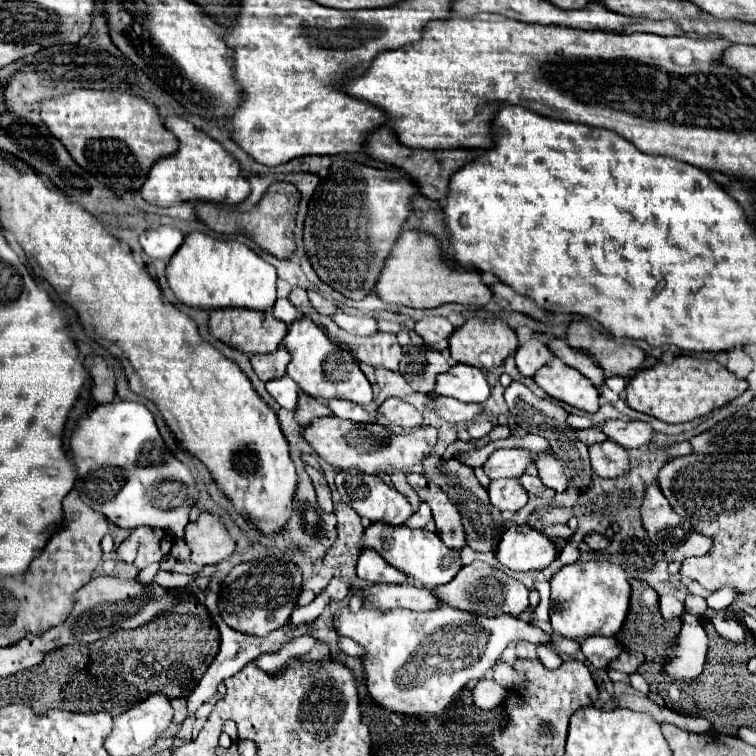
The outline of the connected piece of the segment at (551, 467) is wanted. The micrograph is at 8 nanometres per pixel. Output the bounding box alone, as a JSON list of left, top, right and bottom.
[536,453,568,491]

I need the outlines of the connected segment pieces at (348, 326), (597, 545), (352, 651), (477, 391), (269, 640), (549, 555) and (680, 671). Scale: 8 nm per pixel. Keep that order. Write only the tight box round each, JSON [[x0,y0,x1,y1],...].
[[332,311,378,335],[584,533,610,551],[337,637,366,658],[434,363,490,403],[188,577,310,717],[496,525,556,571],[664,613,708,681]]

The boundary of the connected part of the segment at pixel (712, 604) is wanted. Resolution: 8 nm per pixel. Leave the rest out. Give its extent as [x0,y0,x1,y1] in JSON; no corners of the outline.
[706,587,738,611]

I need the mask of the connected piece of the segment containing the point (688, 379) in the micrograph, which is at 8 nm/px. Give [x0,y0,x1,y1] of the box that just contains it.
[626,357,748,423]

